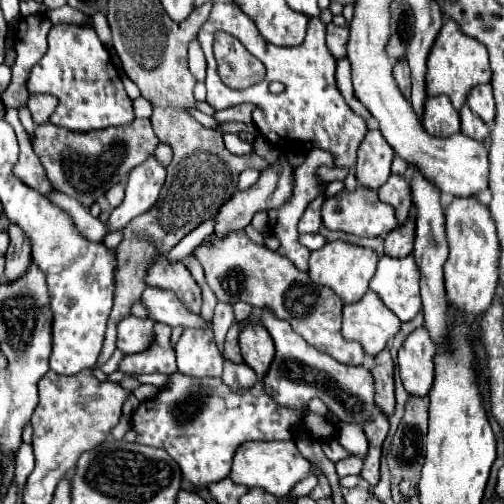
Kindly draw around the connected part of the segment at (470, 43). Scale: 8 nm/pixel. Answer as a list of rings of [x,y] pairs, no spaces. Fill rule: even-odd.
[[[446,21],[434,41],[434,47],[428,55],[428,65],[426,65],[426,95],[448,95],[452,105],[460,109],[466,103],[466,95],[470,87],[480,85],[480,83],[490,83],[492,79],[492,69],[488,65],[488,51],[482,43],[476,43],[476,39],[468,39],[466,35],[460,35],[460,27],[456,23]]]

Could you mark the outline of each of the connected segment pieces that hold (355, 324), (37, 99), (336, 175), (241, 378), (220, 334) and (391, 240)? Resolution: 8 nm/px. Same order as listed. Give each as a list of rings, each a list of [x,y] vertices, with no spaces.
[[[368,291],[358,303],[344,307],[342,335],[344,339],[358,341],[364,351],[374,357],[380,353],[390,337],[400,331],[400,321],[384,307],[374,291]]]
[[[30,95],[30,99],[28,99],[28,109],[32,113],[34,123],[38,123],[38,125],[48,123],[56,105],[58,105],[58,99],[54,95]]]
[[[320,167],[320,169],[316,171],[316,177],[318,177],[320,181],[324,181],[324,183],[332,183],[332,181],[336,181],[336,179],[344,181],[350,171],[351,170],[345,168]]]
[[[224,357],[224,383],[228,383],[234,391],[240,387],[252,387],[252,383],[258,379],[258,375],[244,363],[232,363]]]
[[[218,303],[214,317],[212,317],[212,331],[214,331],[214,339],[218,343],[218,349],[224,349],[224,337],[228,327],[234,323],[234,315],[232,315],[232,305],[228,303]]]
[[[410,215],[404,225],[394,229],[386,241],[384,241],[384,253],[394,257],[406,257],[414,249],[414,237],[416,237],[416,217]]]

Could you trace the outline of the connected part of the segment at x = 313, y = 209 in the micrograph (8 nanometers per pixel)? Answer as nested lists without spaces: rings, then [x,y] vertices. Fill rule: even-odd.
[[[316,197],[304,211],[304,215],[300,217],[298,223],[298,233],[316,233],[322,225],[322,215],[320,215],[320,207],[324,203],[324,197]]]

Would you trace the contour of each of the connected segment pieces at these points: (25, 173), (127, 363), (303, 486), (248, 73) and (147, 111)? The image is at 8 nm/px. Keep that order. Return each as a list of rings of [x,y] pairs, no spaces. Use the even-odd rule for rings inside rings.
[[[6,109],[6,117],[4,117],[16,131],[16,137],[18,137],[18,145],[20,145],[20,157],[14,165],[14,175],[24,183],[28,185],[30,189],[34,191],[40,191],[40,193],[50,193],[52,191],[52,185],[48,183],[48,177],[44,175],[44,167],[42,163],[38,161],[32,145],[30,145],[30,139],[28,139],[28,133],[24,131],[20,119],[18,119],[18,111],[16,109]]]
[[[154,323],[154,339],[150,347],[142,353],[124,355],[124,359],[118,365],[118,371],[122,373],[164,373],[172,375],[178,371],[174,347],[170,343],[172,329],[164,323]]]
[[[308,475],[308,479],[302,479],[302,481],[296,485],[296,489],[290,493],[290,497],[304,497],[304,495],[308,495],[316,485],[318,485],[318,477],[316,477],[316,475]]]
[[[224,31],[214,35],[213,51],[220,69],[220,79],[236,89],[260,83],[260,79],[264,79],[264,65],[252,53],[248,53],[240,41],[236,41],[236,49],[230,49],[230,39],[234,37]]]
[[[140,96],[133,100],[133,111],[135,117],[142,119],[150,118],[152,115],[152,110],[152,104],[144,97]]]

